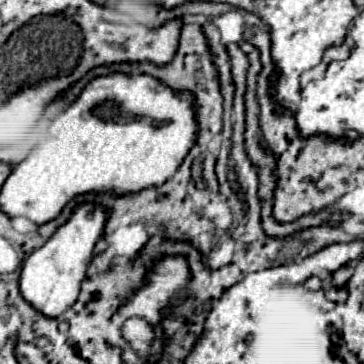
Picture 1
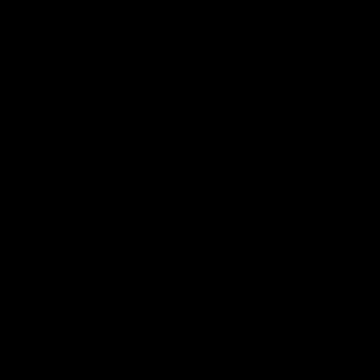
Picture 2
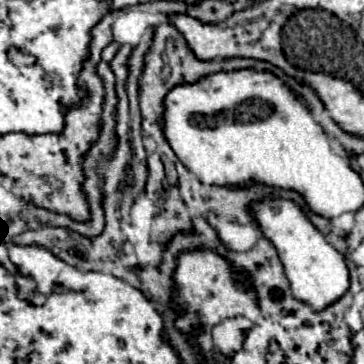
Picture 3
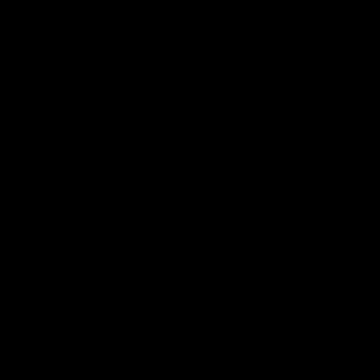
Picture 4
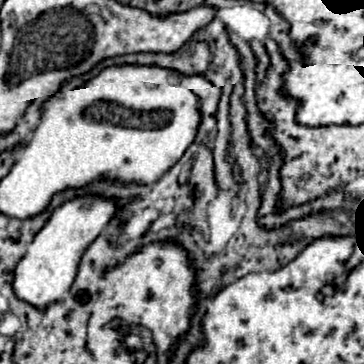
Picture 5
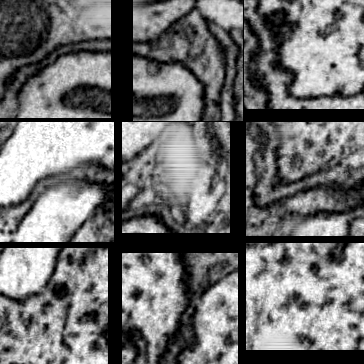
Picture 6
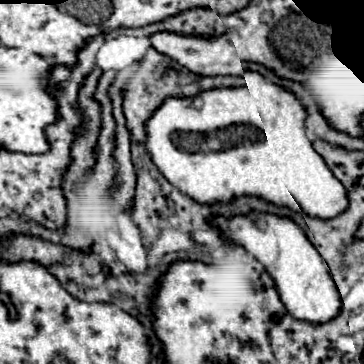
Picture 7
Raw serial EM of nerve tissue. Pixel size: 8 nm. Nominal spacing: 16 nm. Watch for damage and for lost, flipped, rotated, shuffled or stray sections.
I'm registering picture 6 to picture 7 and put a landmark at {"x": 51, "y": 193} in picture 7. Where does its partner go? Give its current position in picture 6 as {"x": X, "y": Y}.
{"x": 294, "y": 143}

